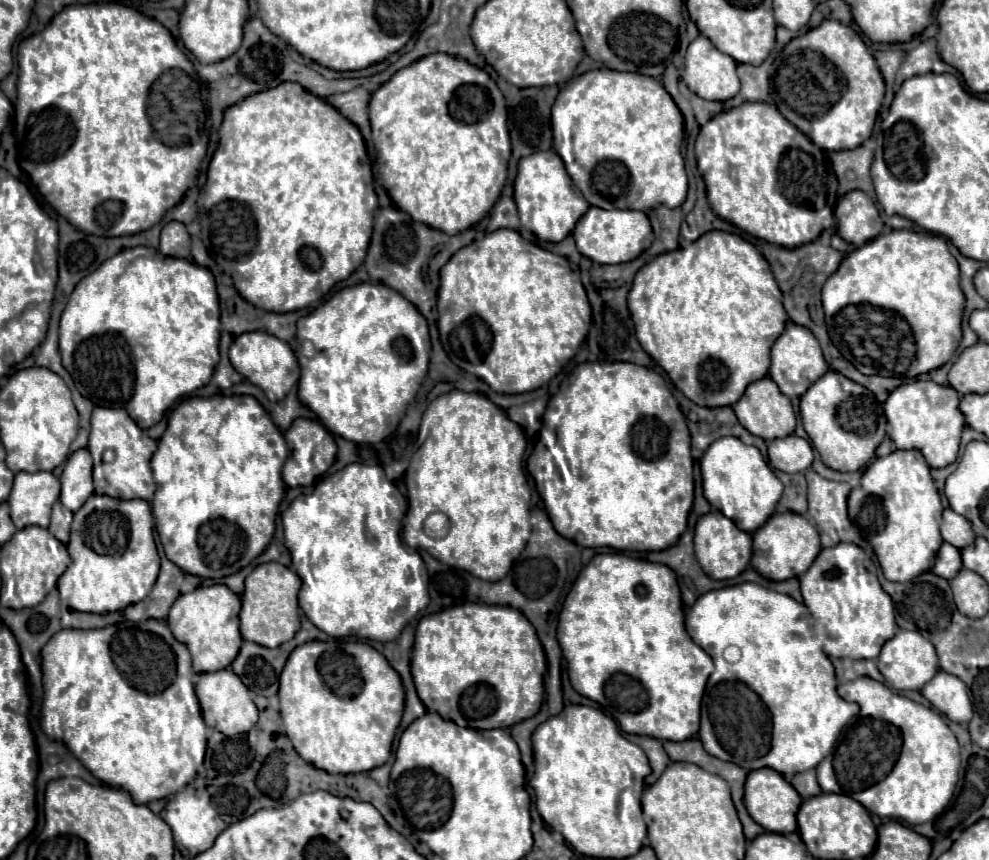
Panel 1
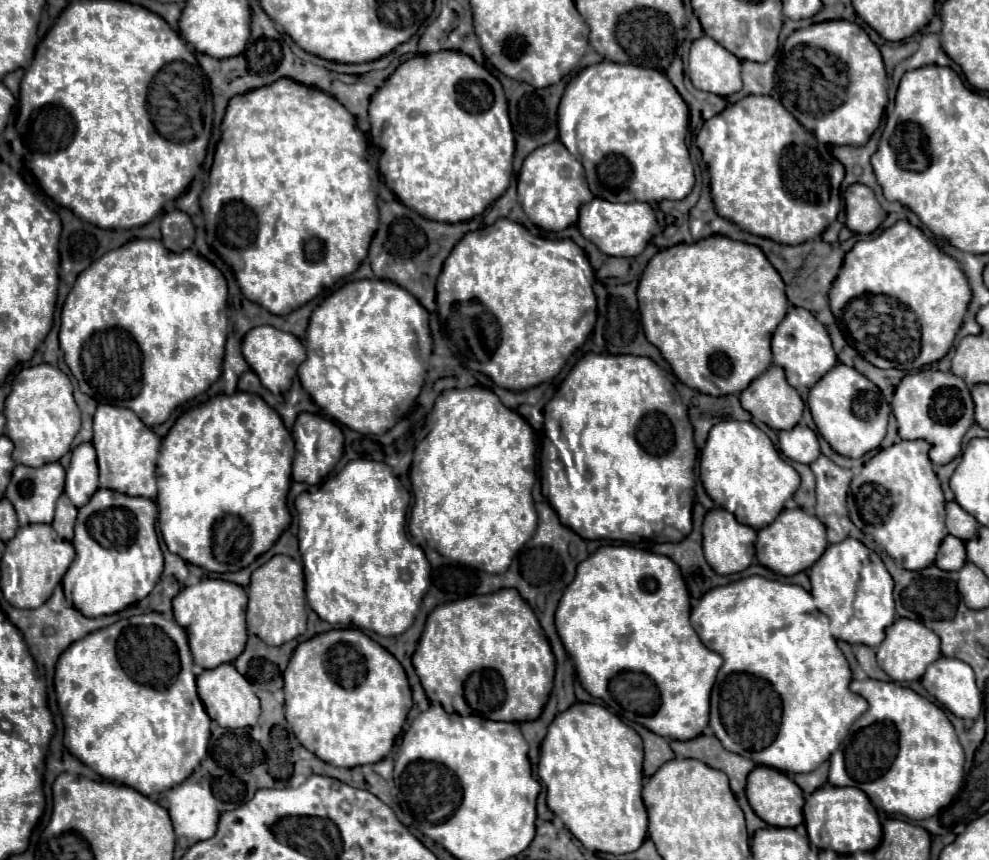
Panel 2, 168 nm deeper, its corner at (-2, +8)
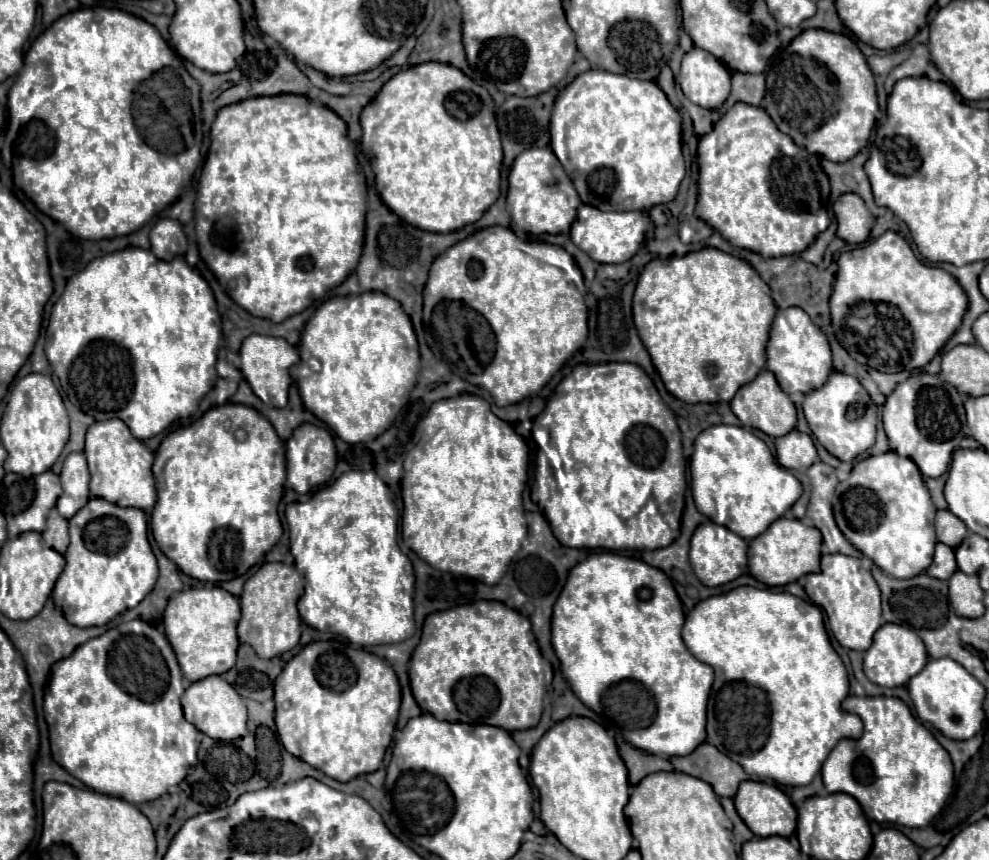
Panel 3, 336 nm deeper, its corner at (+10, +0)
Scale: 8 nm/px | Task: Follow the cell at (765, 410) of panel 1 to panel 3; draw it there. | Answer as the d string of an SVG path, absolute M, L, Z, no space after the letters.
M762 370L750 384L742 386L742 390L738 390L738 394L732 398L730 406L738 420L742 422L742 426L762 430L764 434L774 438L788 434L796 426L796 408L792 400L780 390L774 374L770 374L768 370Z

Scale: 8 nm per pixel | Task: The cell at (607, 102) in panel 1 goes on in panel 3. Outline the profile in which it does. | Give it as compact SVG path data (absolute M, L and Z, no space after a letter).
M588 70L588 72L582 72L580 76L574 78L572 84L568 84L556 98L554 107L552 108L552 115L550 118L550 148L552 148L554 154L560 161L560 164L564 166L564 170L568 172L568 176L572 178L576 190L578 190L578 196L582 198L584 204L590 204L598 210L618 210L618 212L626 212L626 210L650 210L652 206L656 204L668 204L676 198L678 194L678 186L686 174L686 168L684 168L684 158L682 158L682 148L680 148L680 114L678 110L668 102L666 94L658 88L656 82L650 82L650 80L636 80L636 78L628 78L628 76L622 76L622 74L610 74L606 70Z

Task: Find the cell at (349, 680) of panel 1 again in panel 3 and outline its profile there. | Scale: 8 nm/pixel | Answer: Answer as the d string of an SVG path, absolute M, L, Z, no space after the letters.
M336 640L310 642L282 670L274 682L276 730L284 748L296 758L308 762L326 776L348 782L360 774L378 770L392 734L400 708L400 684L390 664L362 648Z

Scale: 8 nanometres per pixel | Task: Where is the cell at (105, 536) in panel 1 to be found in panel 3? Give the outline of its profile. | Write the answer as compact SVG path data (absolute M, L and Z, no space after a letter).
M90 498L88 504L70 518L70 546L64 558L66 568L54 586L52 598L54 604L64 612L66 620L80 628L104 626L124 610L134 608L154 588L158 578L158 564L148 542L146 514L142 510L114 506L104 498Z

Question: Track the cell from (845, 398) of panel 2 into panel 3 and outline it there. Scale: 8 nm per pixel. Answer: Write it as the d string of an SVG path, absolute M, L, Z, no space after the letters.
M832 372L824 386L806 394L802 410L816 440L842 462L852 462L856 456L864 454L876 440L876 404L854 376Z

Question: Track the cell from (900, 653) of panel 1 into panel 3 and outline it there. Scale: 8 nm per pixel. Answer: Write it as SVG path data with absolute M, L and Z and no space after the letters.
M884 624L874 634L874 644L870 646L870 650L866 650L864 674L870 682L878 686L894 688L894 686L904 686L914 674L922 670L922 666L926 666L926 662L928 662L928 654L924 642L918 638L914 630L900 624Z

